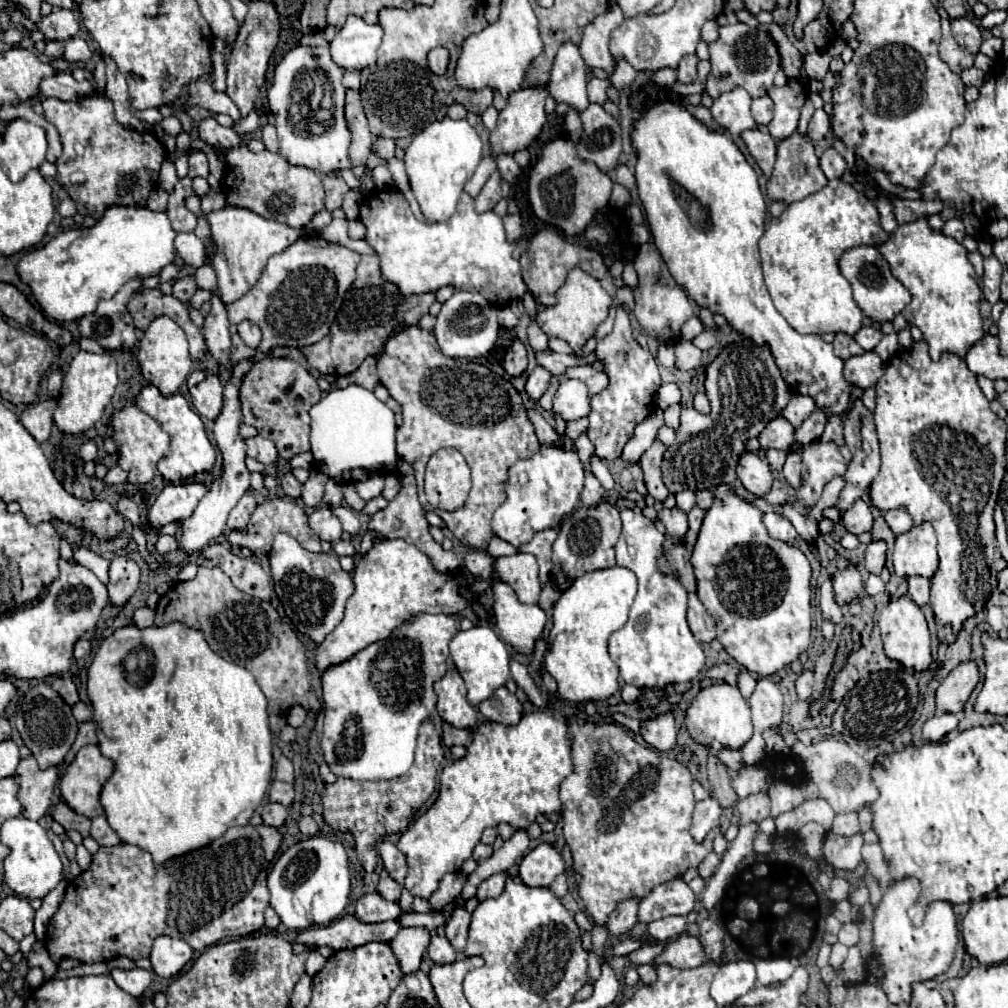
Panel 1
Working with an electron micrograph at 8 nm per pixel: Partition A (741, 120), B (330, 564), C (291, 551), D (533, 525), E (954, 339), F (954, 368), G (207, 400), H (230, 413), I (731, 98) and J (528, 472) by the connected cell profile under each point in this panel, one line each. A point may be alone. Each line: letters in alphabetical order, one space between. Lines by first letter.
A I
B C
D J
E
F
G
H

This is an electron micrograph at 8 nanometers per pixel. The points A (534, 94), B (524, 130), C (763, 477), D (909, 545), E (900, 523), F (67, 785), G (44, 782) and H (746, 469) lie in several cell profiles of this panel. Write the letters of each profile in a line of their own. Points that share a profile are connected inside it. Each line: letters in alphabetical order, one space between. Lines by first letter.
A B
C H
D
E
F
G

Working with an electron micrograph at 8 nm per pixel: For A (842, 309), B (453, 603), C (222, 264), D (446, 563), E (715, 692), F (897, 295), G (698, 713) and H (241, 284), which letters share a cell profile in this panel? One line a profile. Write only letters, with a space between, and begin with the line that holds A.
A
B
C H
D
E G
F

